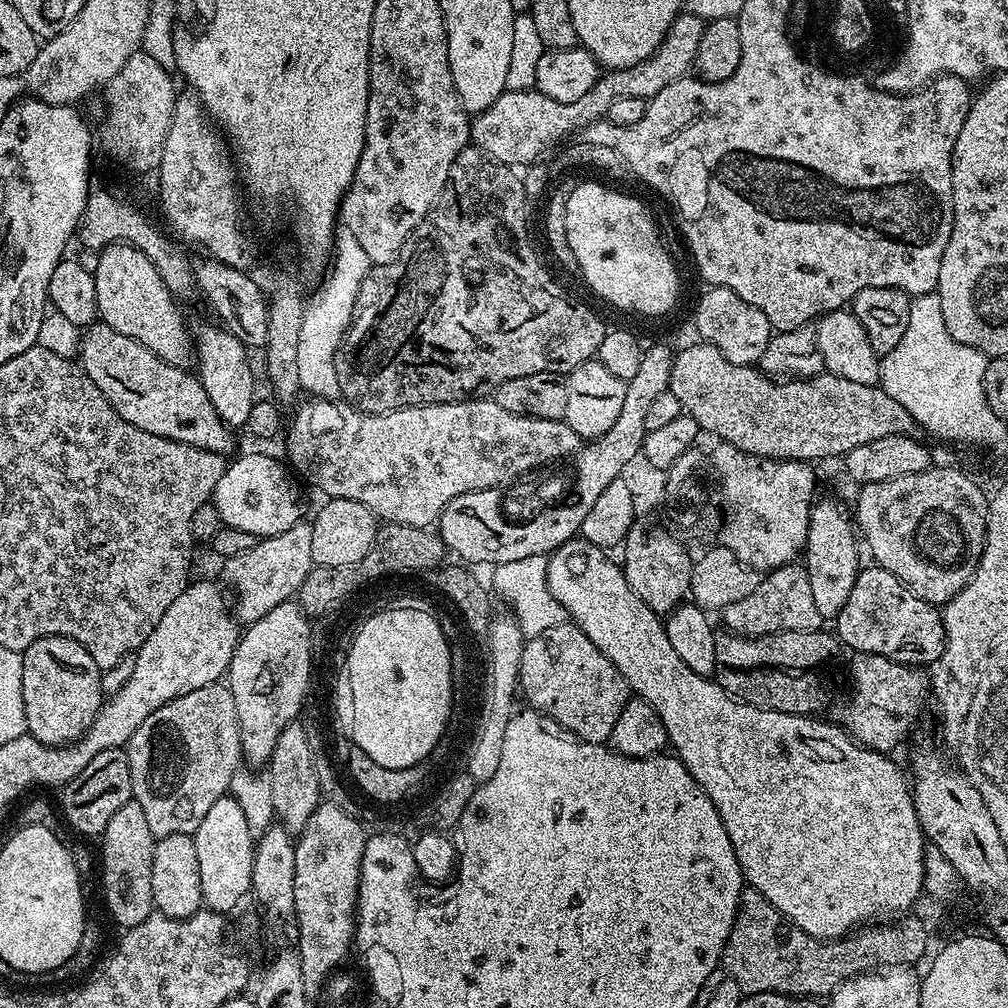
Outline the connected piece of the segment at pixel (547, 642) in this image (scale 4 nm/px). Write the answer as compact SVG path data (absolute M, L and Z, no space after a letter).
M571 622L525 639L518 688L535 711L557 720L565 733L585 744L604 744L611 737L614 722L630 698L629 686L614 662Z

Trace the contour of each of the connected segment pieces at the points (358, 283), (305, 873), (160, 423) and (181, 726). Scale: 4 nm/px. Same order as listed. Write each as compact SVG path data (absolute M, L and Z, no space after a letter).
M342 226L337 227L334 243L330 253L330 265L332 269L328 272L328 277L324 280L324 285L316 292L316 297L307 301L304 309L304 321L302 322L302 334L298 334L298 382L301 389L309 397L321 400L341 399L340 387L338 386L338 370L336 369L336 351L340 348L340 343L352 325L352 317L356 315L356 303L358 294L362 290L362 282L366 274L373 268L370 258L366 258L362 245L354 239L354 234Z
M321 802L314 814L310 814L310 822L306 822L295 841L295 947L300 954L302 978L308 990L314 990L320 983L321 987L329 973L339 969L339 964L347 958L348 951L353 951L354 948L354 909L356 892L360 888L366 831L352 814L347 808L339 808L331 802Z
M102 322L89 324L80 337L78 363L90 382L102 390L110 406L114 406L130 426L202 450L221 454L231 450L233 429L218 418L218 410L214 410L199 375L170 366L158 358L158 354L142 346L142 342L118 334L118 330Z
M217 682L190 690L190 694L182 694L166 702L166 706L154 710L154 714L150 714L150 718L134 730L126 751L130 762L132 799L142 806L152 833L158 838L170 834L191 836L198 830L202 818L206 818L210 806L214 806L218 798L229 795L234 774L242 768L240 723L238 710L234 706L234 694L227 683Z

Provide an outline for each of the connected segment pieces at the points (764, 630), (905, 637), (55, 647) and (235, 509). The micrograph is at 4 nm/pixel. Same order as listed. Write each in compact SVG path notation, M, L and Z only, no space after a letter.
M803 563L783 564L765 576L746 598L738 598L738 602L730 602L722 610L727 631L733 636L773 636L779 632L815 632L821 627L822 618L810 590L810 574Z
M879 566L871 567L861 567L850 598L846 598L846 606L836 616L834 632L839 643L852 652L882 654L899 664L935 664L944 649L941 609L918 598L894 574Z
M47 636L30 642L21 655L22 706L28 723L27 735L43 744L72 744L94 722L105 693L100 693L102 670L90 658L86 646L65 636Z
M248 452L225 467L214 493L221 525L229 524L251 538L263 538L277 536L282 530L301 523L300 488L292 481L293 473L281 464L264 452Z

